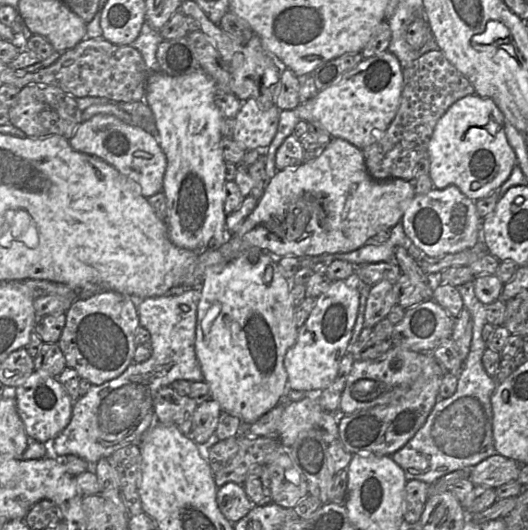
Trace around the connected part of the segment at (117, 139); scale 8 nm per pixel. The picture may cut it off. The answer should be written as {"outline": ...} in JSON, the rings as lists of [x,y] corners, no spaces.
{"outline":[[[97,114],[81,122],[68,141],[74,150],[100,158],[119,173],[136,182],[145,198],[162,191],[167,165],[166,156],[157,137],[141,127],[127,124],[112,115]]]}

